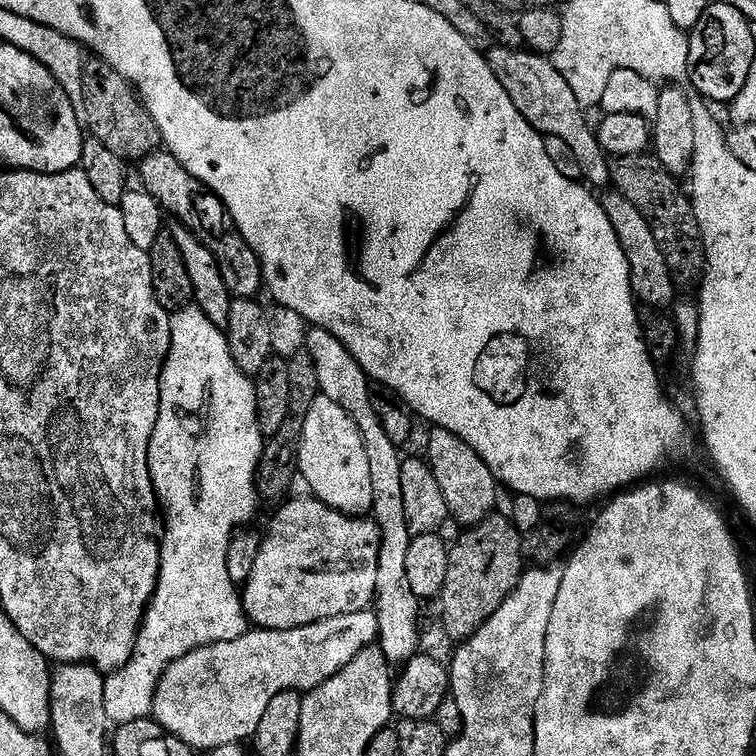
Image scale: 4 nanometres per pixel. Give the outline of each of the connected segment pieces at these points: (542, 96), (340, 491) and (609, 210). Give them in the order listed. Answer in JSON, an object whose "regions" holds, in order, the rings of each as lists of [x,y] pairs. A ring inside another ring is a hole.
{"regions":[[[[493,46],[487,49],[488,65],[494,70],[494,78],[502,82],[502,90],[510,94],[510,102],[518,106],[518,110],[534,126],[541,136],[562,138],[570,150],[574,150],[574,158],[578,158],[578,166],[582,166],[584,180],[593,189],[604,190],[610,184],[610,160],[600,149],[600,144],[594,135],[593,125],[588,125],[586,110],[574,98],[574,90],[566,83],[566,78],[558,74],[547,56],[537,56],[535,52],[519,48]]],[[[317,396],[314,406],[310,406],[310,414],[304,416],[304,433],[300,436],[298,445],[298,472],[308,483],[309,493],[326,506],[347,516],[364,518],[371,513],[374,482],[370,482],[370,462],[366,458],[366,446],[362,442],[362,434],[354,418],[350,418],[350,414],[346,414],[346,410],[338,406],[338,402],[330,402],[330,398],[325,396]]],[[[605,191],[602,203],[606,210],[606,218],[610,218],[610,226],[614,226],[614,234],[618,234],[622,254],[626,254],[626,262],[630,266],[630,286],[633,296],[649,308],[669,309],[675,303],[674,296],[678,290],[649,223],[643,218],[641,211],[634,206],[634,202],[630,202],[630,198],[626,198],[621,192]]]]}

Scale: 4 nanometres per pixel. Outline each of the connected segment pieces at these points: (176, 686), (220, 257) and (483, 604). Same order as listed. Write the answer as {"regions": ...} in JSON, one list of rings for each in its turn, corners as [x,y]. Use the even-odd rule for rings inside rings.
{"regions":[[[[365,610],[347,612],[294,630],[249,630],[245,636],[234,638],[234,642],[218,642],[196,648],[178,658],[162,674],[154,694],[152,716],[169,736],[176,736],[193,750],[211,750],[251,741],[258,730],[258,722],[262,722],[266,706],[270,706],[276,695],[283,692],[303,694],[322,686],[322,682],[334,678],[334,674],[338,674],[338,670],[350,663],[363,648],[373,647],[379,635],[380,626],[375,611]]],[[[157,150],[150,153],[146,159],[139,161],[138,168],[139,187],[152,195],[173,221],[192,231],[198,242],[202,242],[206,250],[214,254],[214,262],[218,262],[218,270],[222,270],[222,282],[226,282],[226,290],[230,295],[237,300],[257,299],[264,288],[260,263],[254,250],[250,250],[246,238],[242,238],[237,230],[224,203],[205,184],[198,182],[198,178],[194,178],[194,174],[190,174],[170,151]]],[[[493,514],[481,522],[481,524],[469,527],[453,543],[448,550],[448,569],[446,570],[446,582],[438,597],[440,603],[440,620],[444,623],[444,632],[455,642],[469,640],[489,618],[506,602],[506,598],[518,586],[522,573],[525,571],[526,563],[520,557],[522,552],[522,536],[512,525],[507,515]]]]}

